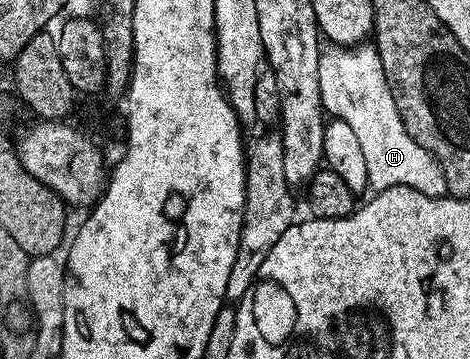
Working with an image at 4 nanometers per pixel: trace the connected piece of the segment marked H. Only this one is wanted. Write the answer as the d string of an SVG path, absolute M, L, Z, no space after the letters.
M334 45L326 49L319 60L319 92L326 115L347 123L359 139L363 156L367 160L369 186L374 191L386 190L392 186L406 186L415 188L415 192L423 192L427 198L439 198L446 193L445 177L440 164L409 135L399 116L399 108L395 108L395 100L391 96L387 76L383 76L383 64L377 55L376 45Z

